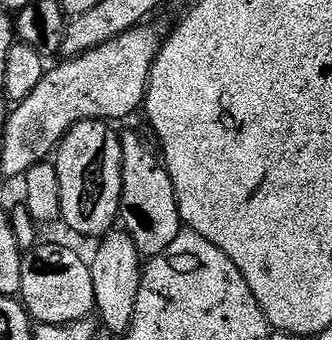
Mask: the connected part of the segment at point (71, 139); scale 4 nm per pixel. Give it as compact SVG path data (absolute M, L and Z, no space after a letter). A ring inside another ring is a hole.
M86 119L57 144L53 164L60 177L62 222L77 233L102 237L116 226L123 196L123 154L121 135L110 122Z

